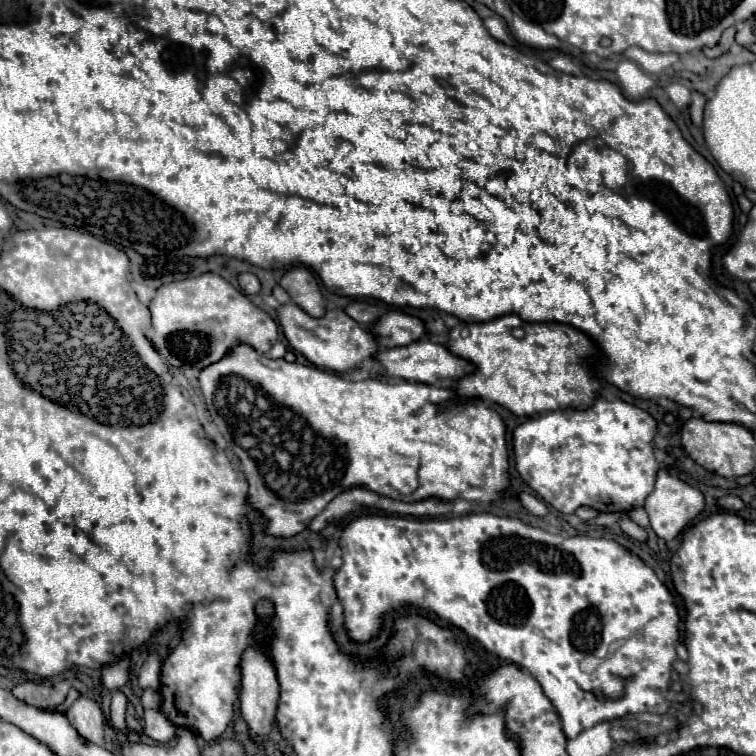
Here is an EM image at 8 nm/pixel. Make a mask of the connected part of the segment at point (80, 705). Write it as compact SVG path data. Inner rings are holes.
M80 696L64 714L88 742L104 744L104 714L96 700Z

